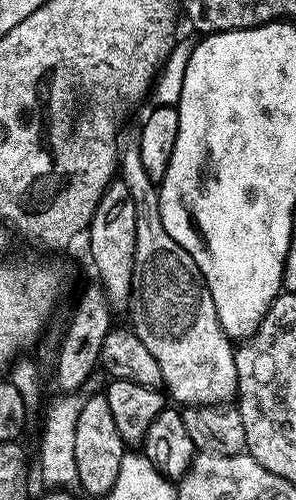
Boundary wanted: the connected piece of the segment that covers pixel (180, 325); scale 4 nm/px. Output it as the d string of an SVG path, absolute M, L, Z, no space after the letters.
M136 140L120 146L119 179L127 187L131 203L135 203L135 263L127 306L128 324L147 351L155 355L155 363L163 371L164 392L170 398L173 396L178 406L232 402L237 396L234 342L223 331L219 315L215 315L215 299L211 299L211 291L195 259L163 227L159 185L143 168Z

